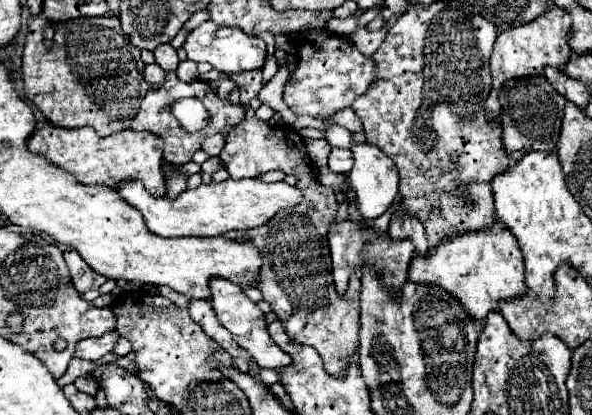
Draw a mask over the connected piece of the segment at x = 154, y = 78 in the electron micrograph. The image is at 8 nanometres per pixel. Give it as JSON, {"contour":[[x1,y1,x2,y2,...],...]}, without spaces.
{"contour":[[157,63,145,65,145,81,151,85,151,89,159,89,165,81,165,71,157,67]]}

